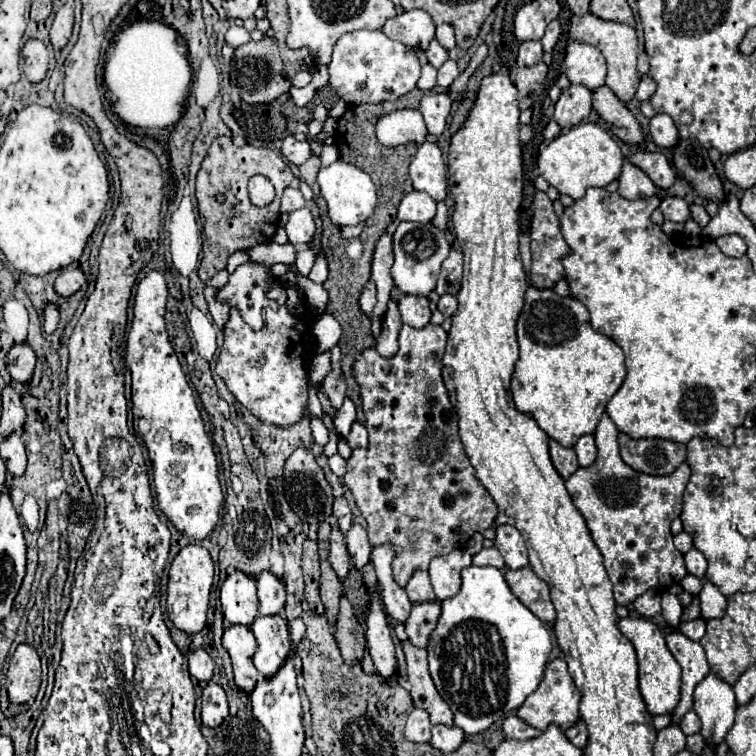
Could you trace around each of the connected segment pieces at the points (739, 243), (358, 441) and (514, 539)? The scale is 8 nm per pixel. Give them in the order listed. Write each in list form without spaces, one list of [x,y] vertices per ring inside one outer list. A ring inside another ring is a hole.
[[[730,234],[730,236],[722,236],[720,240],[716,240],[720,252],[724,252],[726,256],[730,258],[738,258],[738,256],[744,256],[746,254],[746,244],[740,236],[736,234]]]
[[[354,422],[354,426],[352,426],[352,432],[348,434],[348,446],[354,450],[354,448],[366,448],[368,446],[368,432],[366,432],[366,428],[362,426],[362,424],[358,424],[358,422]]]
[[[508,524],[498,526],[494,544],[500,550],[500,554],[504,556],[506,568],[518,570],[518,568],[528,566],[528,554],[526,554],[524,538],[520,536],[520,532],[514,526],[508,526]]]

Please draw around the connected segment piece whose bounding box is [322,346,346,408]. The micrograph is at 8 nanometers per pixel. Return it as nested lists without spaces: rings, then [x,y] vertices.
[[[334,346],[330,350],[332,354],[332,370],[330,374],[324,378],[322,386],[324,386],[324,392],[328,396],[328,400],[332,402],[334,408],[340,408],[342,400],[344,400],[344,392],[346,392],[346,384],[344,384],[344,378],[342,378],[342,370],[340,370],[340,346]]]

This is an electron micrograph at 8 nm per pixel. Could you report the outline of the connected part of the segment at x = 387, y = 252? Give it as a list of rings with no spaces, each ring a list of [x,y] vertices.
[[[382,234],[376,250],[374,250],[374,260],[372,260],[372,280],[376,282],[378,288],[378,304],[374,306],[372,312],[372,334],[378,336],[380,332],[380,320],[386,312],[386,302],[390,300],[390,290],[394,286],[390,268],[394,262],[394,252],[392,252],[392,234]]]

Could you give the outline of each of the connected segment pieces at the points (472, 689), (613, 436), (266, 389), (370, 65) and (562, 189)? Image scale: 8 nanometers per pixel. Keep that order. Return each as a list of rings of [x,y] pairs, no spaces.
[[[468,566],[462,570],[462,588],[456,596],[442,602],[440,620],[430,634],[428,642],[430,676],[444,702],[454,712],[454,726],[466,734],[480,734],[502,718],[508,706],[508,714],[514,714],[522,706],[528,694],[536,690],[542,680],[548,654],[552,650],[548,626],[538,620],[508,588],[504,574],[492,566]]]
[[[604,414],[598,422],[598,428],[594,432],[596,446],[598,446],[598,456],[592,466],[588,468],[578,468],[566,482],[566,488],[572,496],[574,506],[582,512],[588,530],[592,534],[594,544],[604,556],[604,566],[608,572],[610,582],[614,584],[614,598],[618,604],[630,604],[634,602],[636,596],[646,592],[648,588],[656,592],[664,592],[666,588],[678,584],[688,572],[684,568],[684,556],[674,548],[672,544],[672,532],[670,532],[670,522],[680,516],[682,512],[682,494],[690,478],[690,468],[688,464],[682,464],[676,468],[670,476],[650,476],[636,472],[624,460],[620,458],[618,452],[618,430],[614,422]]]
[[[276,280],[276,288],[272,288],[272,292],[268,292],[268,296],[272,296],[274,300],[280,300],[280,310],[268,314],[266,326],[260,332],[252,332],[252,328],[248,328],[248,324],[244,324],[240,314],[236,310],[230,310],[230,320],[228,320],[228,324],[224,328],[224,344],[220,348],[220,356],[218,356],[218,364],[216,364],[216,374],[220,378],[224,378],[228,390],[254,416],[258,416],[260,420],[264,420],[268,424],[288,426],[288,424],[294,424],[296,420],[300,420],[302,414],[306,412],[308,376],[306,376],[306,370],[304,370],[302,354],[304,354],[304,348],[310,352],[312,340],[306,338],[306,344],[304,344],[300,332],[308,332],[308,320],[290,316],[290,312],[286,310],[286,290],[278,280]]]
[[[358,30],[338,40],[328,72],[328,84],[348,104],[378,104],[408,94],[420,78],[420,62],[412,48],[390,40],[380,30]]]
[[[578,124],[556,136],[538,158],[540,174],[560,194],[568,194],[574,200],[584,196],[586,188],[604,188],[620,176],[624,156],[616,140],[596,124]]]

